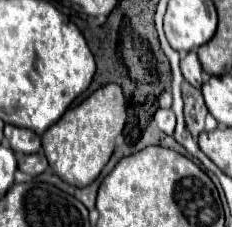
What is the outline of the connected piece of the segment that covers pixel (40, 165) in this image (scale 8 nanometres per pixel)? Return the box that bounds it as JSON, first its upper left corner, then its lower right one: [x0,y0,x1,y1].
[17,152,47,176]

